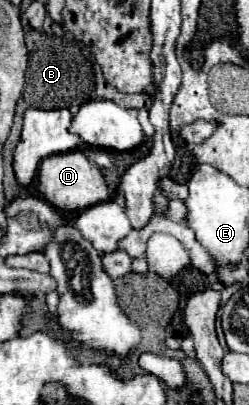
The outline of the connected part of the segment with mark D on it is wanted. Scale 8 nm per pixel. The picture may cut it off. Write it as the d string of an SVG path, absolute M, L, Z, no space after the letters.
M80 149L45 158L39 164L37 180L39 180L39 192L45 196L45 200L49 204L53 204L59 210L69 210L69 212L71 210L85 210L93 204L109 200L109 188L105 184L101 170L95 164L91 164Z

